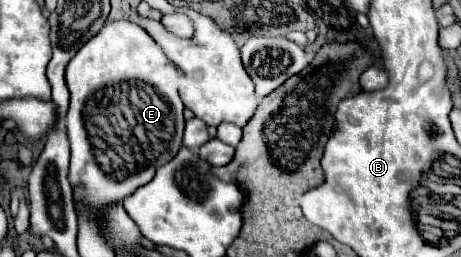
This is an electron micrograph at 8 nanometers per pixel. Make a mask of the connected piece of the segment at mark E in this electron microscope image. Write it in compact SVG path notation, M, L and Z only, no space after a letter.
M116 20L116 22L108 22L102 26L102 30L90 38L78 52L76 56L70 60L70 64L66 66L66 84L70 88L70 110L66 114L66 134L68 134L68 142L70 142L70 152L72 152L72 158L70 158L70 182L74 188L80 188L78 190L78 198L82 200L84 206L90 206L90 212L96 212L96 210L104 210L106 206L114 204L114 202L120 202L124 200L128 194L132 194L136 188L148 184L152 178L154 178L154 172L158 166L170 162L170 158L178 152L178 148L182 146L182 132L184 132L184 104L180 100L180 94L178 94L178 80L182 78L182 70L178 70L168 58L166 54L162 52L162 48L154 42L154 38L138 24L130 22L130 20Z

